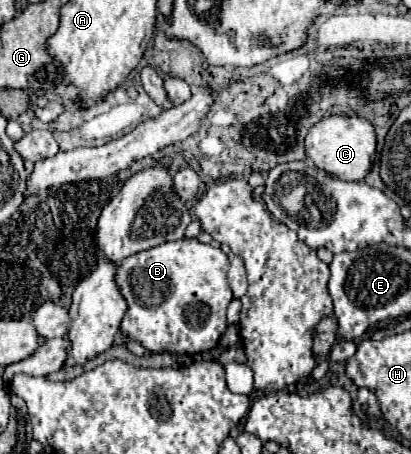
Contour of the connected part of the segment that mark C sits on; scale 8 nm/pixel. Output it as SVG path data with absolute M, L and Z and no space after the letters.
M329 116L319 120L305 136L305 154L321 170L337 176L339 180L363 180L371 170L371 158L375 156L377 134L371 122L357 116Z

